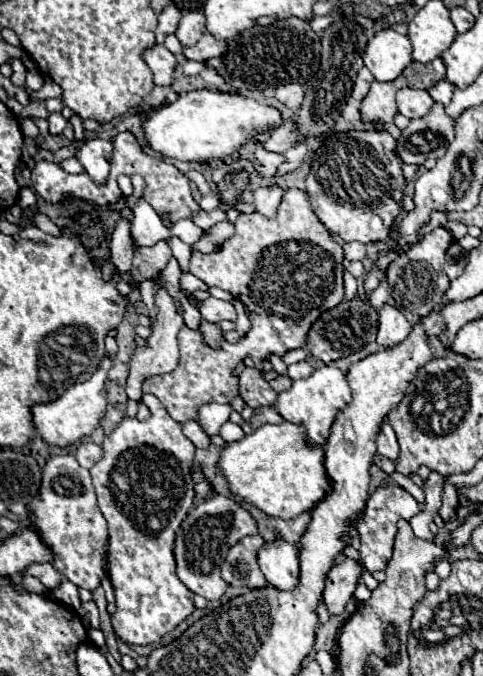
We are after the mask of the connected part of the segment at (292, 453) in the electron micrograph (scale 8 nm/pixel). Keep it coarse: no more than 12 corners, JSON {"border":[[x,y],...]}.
{"border":[[264,424],[218,464],[232,492],[288,520],[332,490],[302,424]]}

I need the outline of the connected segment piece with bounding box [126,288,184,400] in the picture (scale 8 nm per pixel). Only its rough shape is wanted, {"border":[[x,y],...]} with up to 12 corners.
{"border":[[164,288],[156,294],[158,322],[146,348],[130,360],[126,394],[142,398],[148,376],[178,364],[176,334],[184,320]]}

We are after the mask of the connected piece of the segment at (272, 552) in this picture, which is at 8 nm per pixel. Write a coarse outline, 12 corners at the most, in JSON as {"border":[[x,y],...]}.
{"border":[[288,542],[264,544],[258,564],[270,586],[298,586],[298,552]]}

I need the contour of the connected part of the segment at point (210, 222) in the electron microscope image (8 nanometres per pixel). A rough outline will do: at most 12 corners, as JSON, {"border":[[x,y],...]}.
{"border":[[216,208],[192,213],[192,221],[208,230],[227,220],[226,212]]}

